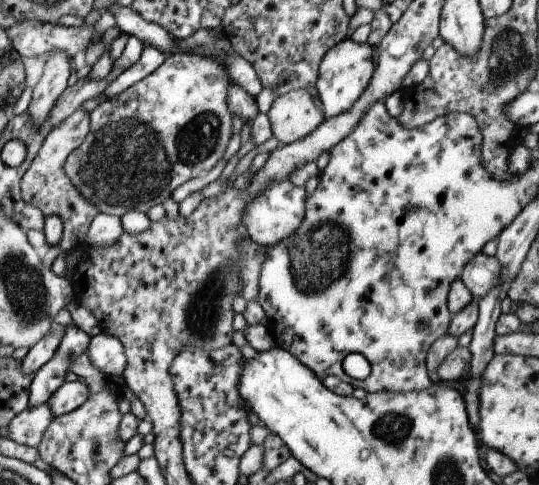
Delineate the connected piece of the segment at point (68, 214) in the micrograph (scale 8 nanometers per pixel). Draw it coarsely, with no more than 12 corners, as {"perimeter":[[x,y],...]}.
{"perimeter":[[73,112],[47,134],[20,182],[21,198],[59,216],[59,246],[86,241],[99,210],[65,172],[89,131]]}

